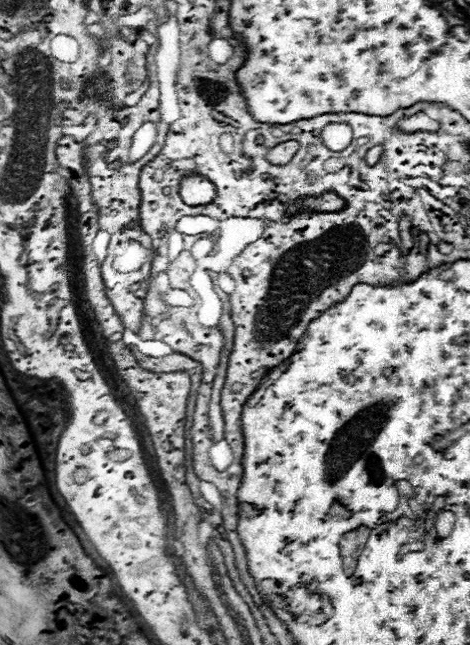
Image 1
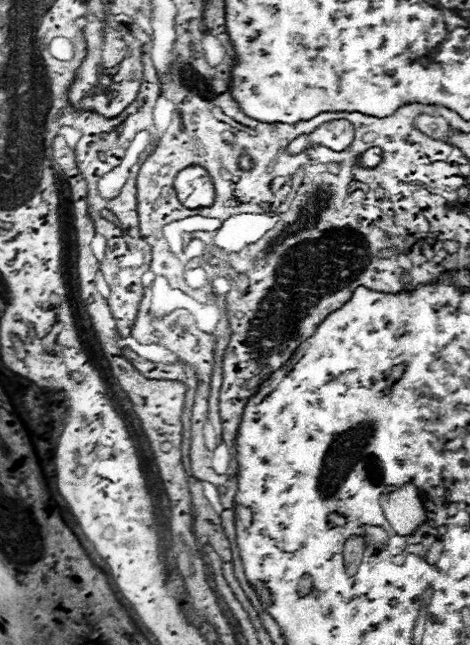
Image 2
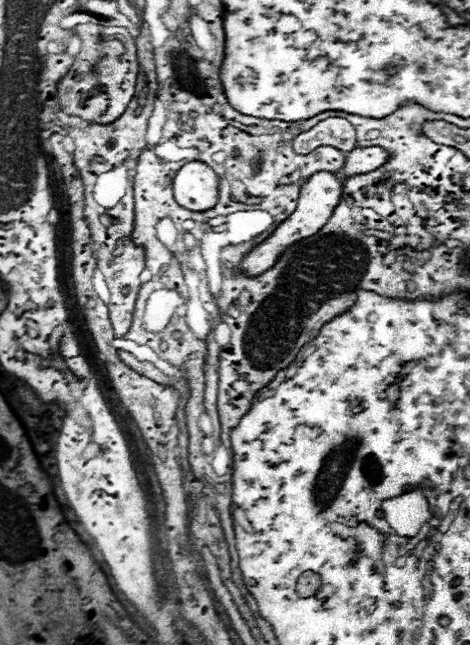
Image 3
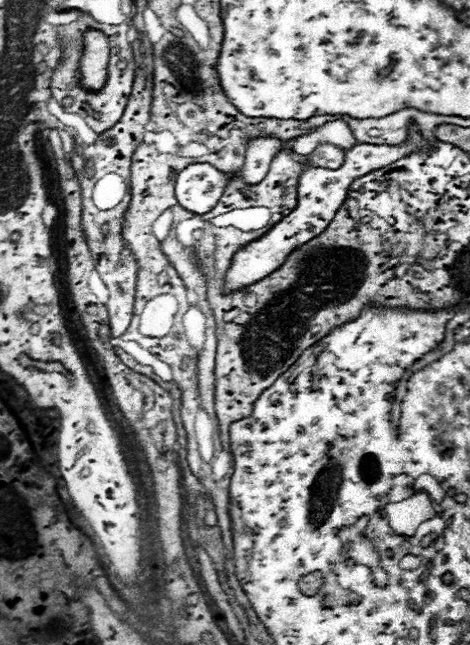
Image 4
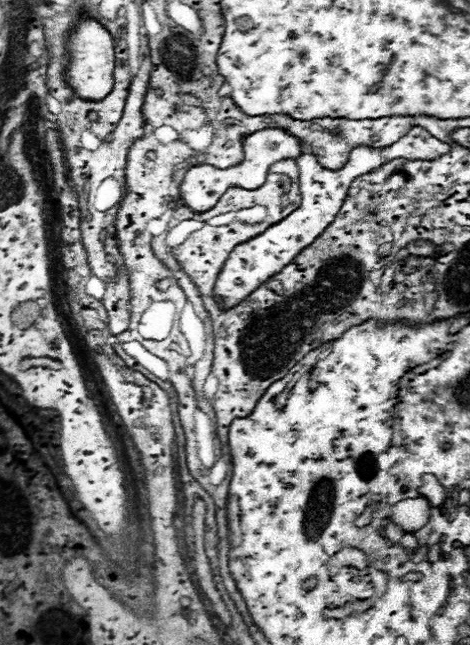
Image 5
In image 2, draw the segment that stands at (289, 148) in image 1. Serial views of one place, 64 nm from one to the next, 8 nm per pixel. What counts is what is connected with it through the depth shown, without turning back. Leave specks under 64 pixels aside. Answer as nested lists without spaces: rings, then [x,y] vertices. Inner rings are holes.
[[[332,120],[332,122],[324,122],[316,132],[312,132],[310,136],[298,136],[290,142],[290,146],[286,146],[288,154],[298,152],[296,144],[322,144],[330,150],[346,150],[354,140],[354,128],[348,120]]]

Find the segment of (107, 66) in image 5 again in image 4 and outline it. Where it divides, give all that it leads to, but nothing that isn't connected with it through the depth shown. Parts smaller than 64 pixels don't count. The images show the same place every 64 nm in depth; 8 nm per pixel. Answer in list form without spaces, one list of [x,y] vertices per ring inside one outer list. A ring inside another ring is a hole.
[[[98,30],[84,34],[84,56],[82,56],[82,84],[92,90],[100,90],[106,82],[108,66],[108,38]]]

